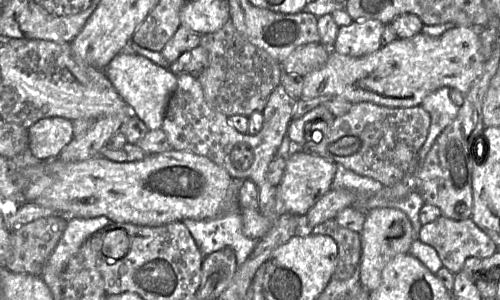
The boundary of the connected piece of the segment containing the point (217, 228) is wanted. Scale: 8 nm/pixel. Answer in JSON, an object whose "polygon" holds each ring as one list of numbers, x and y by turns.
{"polygon":[[240,213,204,220,184,219,181,222,204,257,217,250,230,248,235,254,237,266,247,259,259,241,243,234]]}

